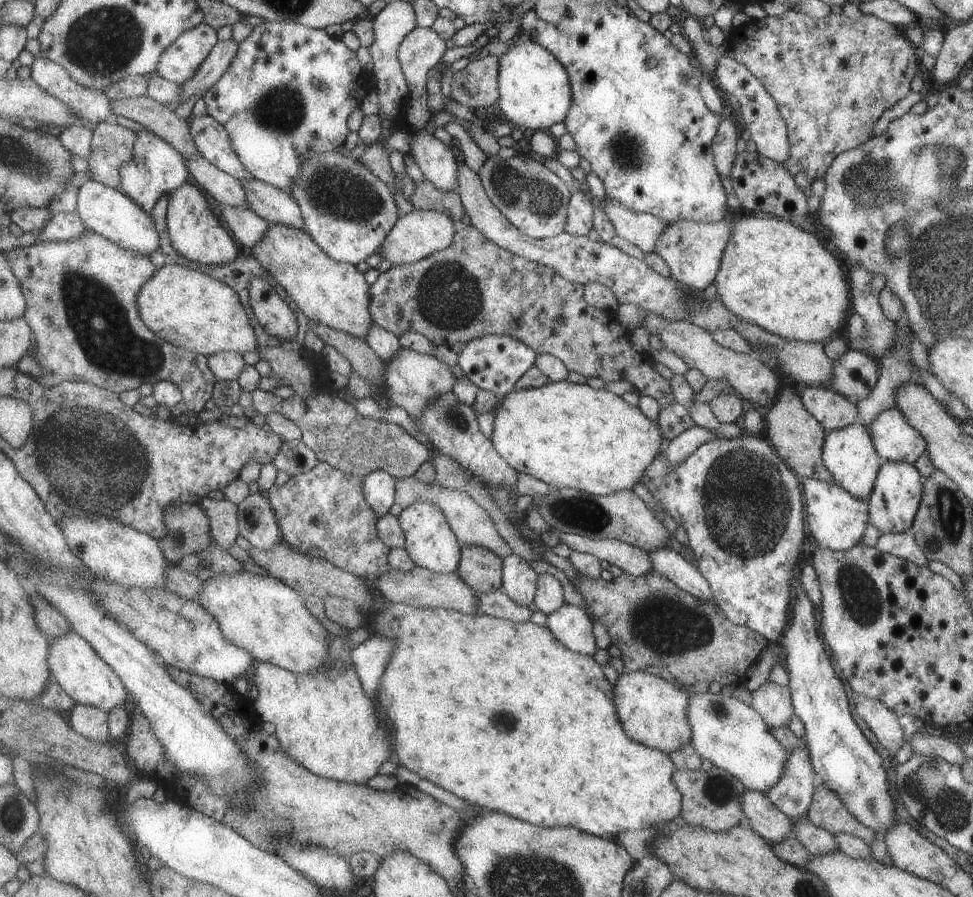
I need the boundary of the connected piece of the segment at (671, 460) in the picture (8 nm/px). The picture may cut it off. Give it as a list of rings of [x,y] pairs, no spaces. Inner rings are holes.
[[[695,424],[692,425],[675,438],[664,443],[662,451],[665,454],[667,466],[669,468],[679,466],[683,460],[691,456],[692,452],[695,452],[696,448],[699,448],[700,444],[705,444],[713,438],[719,439],[713,430],[707,430],[707,428],[701,428]]]

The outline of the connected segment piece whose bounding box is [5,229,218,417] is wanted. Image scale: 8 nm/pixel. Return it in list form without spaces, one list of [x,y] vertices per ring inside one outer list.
[[[87,229],[79,238],[51,242],[39,240],[35,244],[7,251],[5,256],[22,284],[27,298],[26,319],[33,329],[37,345],[33,353],[27,353],[25,360],[19,361],[21,370],[31,372],[43,386],[49,388],[65,380],[73,380],[91,383],[117,394],[139,389],[147,383],[154,385],[161,381],[171,381],[181,388],[189,413],[196,417],[205,410],[205,404],[213,399],[218,383],[218,377],[208,363],[209,357],[169,344],[143,322],[138,303],[139,292],[157,272],[149,260],[149,254],[127,250]]]

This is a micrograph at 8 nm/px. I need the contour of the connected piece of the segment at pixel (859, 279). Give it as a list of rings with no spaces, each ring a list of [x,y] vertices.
[[[850,264],[850,311],[863,319],[865,336],[851,338],[847,345],[849,349],[865,353],[878,360],[887,350],[893,348],[897,326],[885,318],[877,300],[878,295],[873,294],[869,286],[872,278],[873,274],[867,272],[863,266]]]

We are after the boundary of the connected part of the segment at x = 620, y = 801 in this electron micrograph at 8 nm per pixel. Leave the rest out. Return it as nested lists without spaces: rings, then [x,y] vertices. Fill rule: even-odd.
[[[383,601],[377,616],[373,618],[375,635],[381,638],[391,638],[397,642],[397,648],[391,656],[391,664],[383,676],[378,695],[379,702],[391,716],[391,722],[396,730],[394,748],[400,765],[420,774],[433,784],[456,794],[489,811],[510,814],[515,818],[525,820],[543,827],[571,826],[587,834],[595,836],[617,836],[624,830],[641,830],[655,827],[661,822],[667,822],[679,817],[681,812],[681,795],[672,781],[676,769],[668,754],[655,748],[650,749],[639,744],[623,732],[622,725],[615,714],[614,694],[611,694],[611,684],[603,678],[601,666],[587,656],[575,652],[555,636],[547,626],[539,626],[533,622],[511,622],[489,615],[467,614],[453,609],[417,608],[409,604]]]

